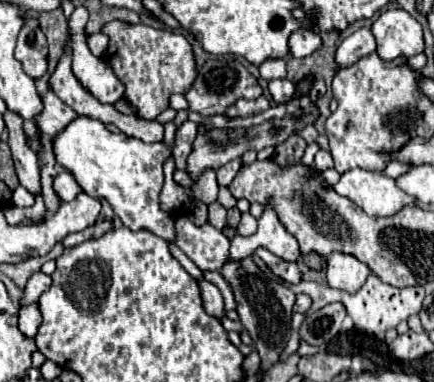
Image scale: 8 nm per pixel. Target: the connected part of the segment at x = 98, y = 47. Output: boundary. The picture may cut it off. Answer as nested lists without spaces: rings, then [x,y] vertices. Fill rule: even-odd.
[[[95,33],[95,35],[89,35],[89,37],[87,37],[89,51],[91,51],[93,55],[97,55],[97,57],[101,57],[101,55],[107,51],[107,43],[109,43],[109,39],[107,39],[107,35],[103,35],[103,33]]]

